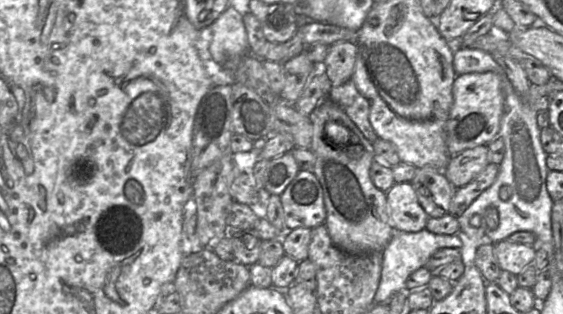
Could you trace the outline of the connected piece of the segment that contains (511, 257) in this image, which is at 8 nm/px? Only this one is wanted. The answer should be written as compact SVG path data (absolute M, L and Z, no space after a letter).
M502 240L494 244L494 255L501 270L520 274L532 265L536 250L532 246Z

